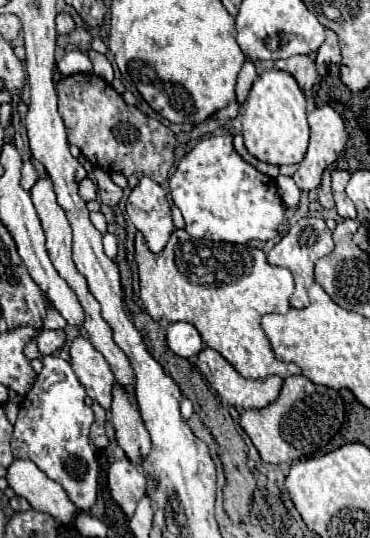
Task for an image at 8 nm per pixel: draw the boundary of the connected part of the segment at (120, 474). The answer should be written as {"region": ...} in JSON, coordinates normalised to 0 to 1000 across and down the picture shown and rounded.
{"region":[[[314,855],[292,874],[292,903],[303,929],[335,948],[346,963],[362,959],[368,937],[395,907],[395,885],[346,855]]]}

